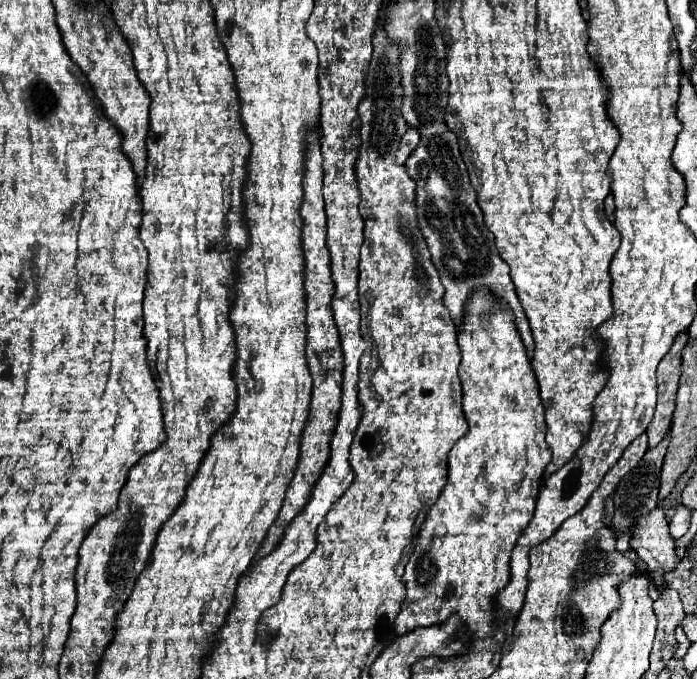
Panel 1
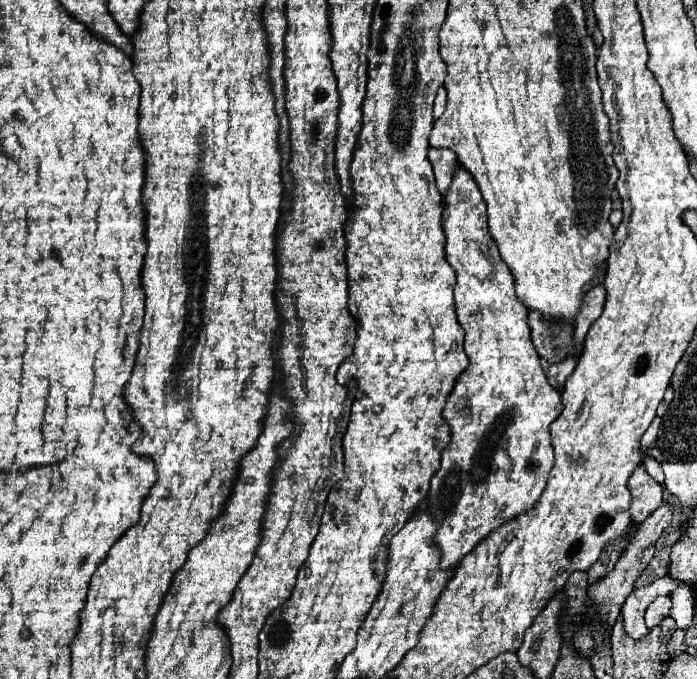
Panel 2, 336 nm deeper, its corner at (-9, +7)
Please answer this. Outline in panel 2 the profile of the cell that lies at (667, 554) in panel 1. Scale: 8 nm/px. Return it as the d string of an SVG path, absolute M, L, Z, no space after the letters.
M642 465L628 479L628 489L632 493L630 515L634 523L642 523L654 509L660 507L664 489L650 475L646 475Z

